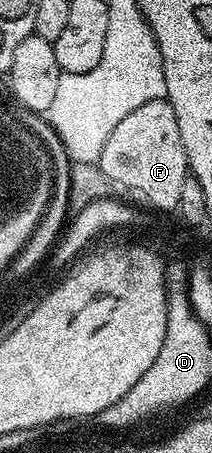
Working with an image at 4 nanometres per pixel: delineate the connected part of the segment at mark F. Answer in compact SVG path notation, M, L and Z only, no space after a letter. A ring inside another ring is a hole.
M166 99L149 101L117 121L101 149L98 167L106 169L107 174L114 175L120 182L141 190L152 200L156 212L174 212L181 201L181 185L185 185L189 168L173 105Z

